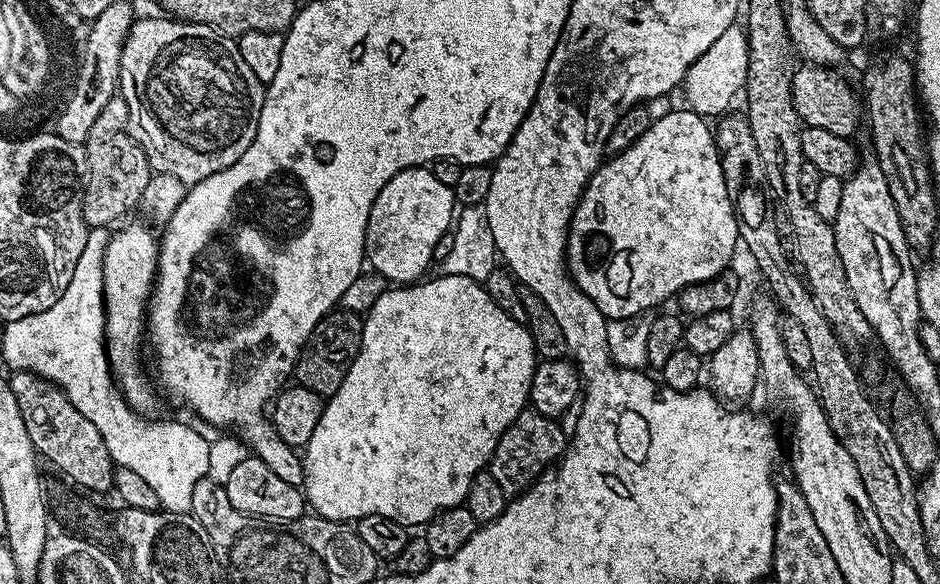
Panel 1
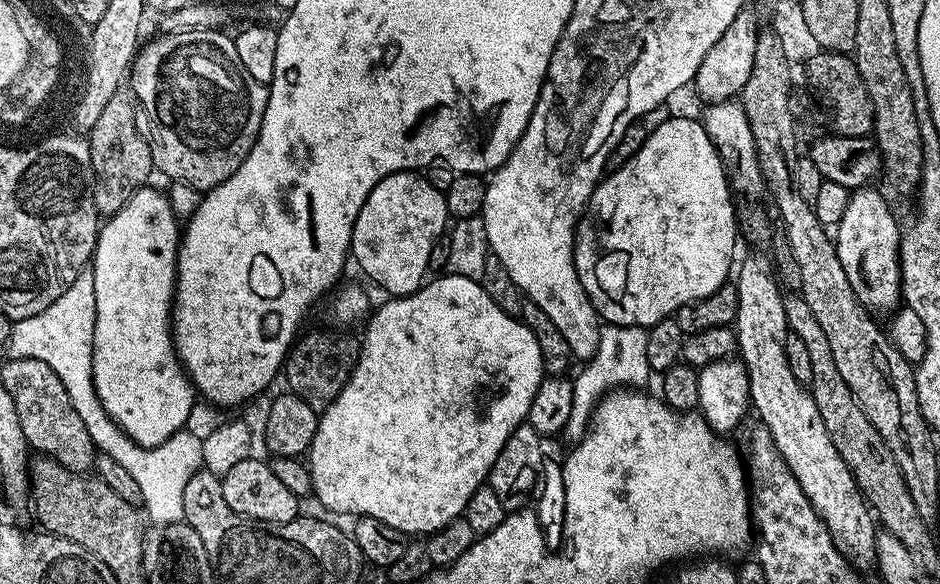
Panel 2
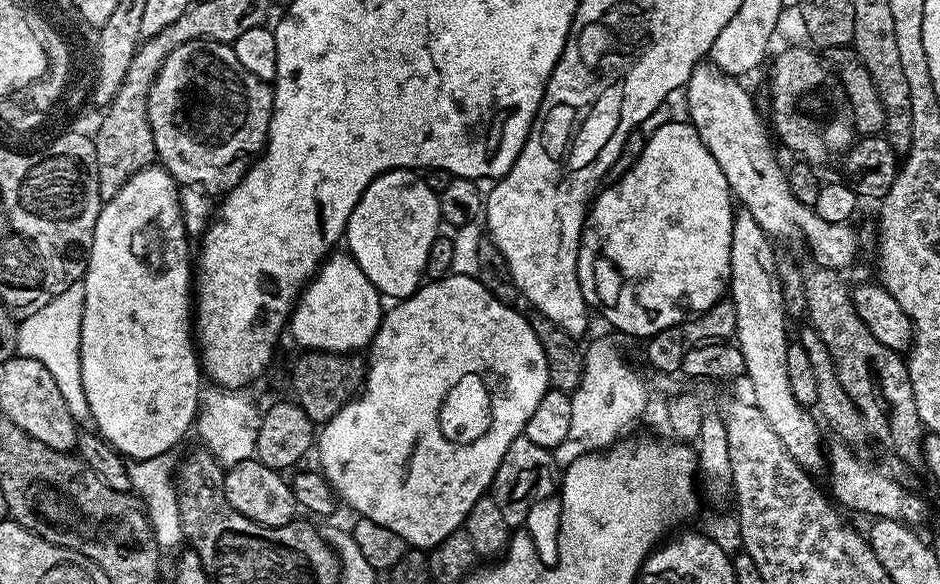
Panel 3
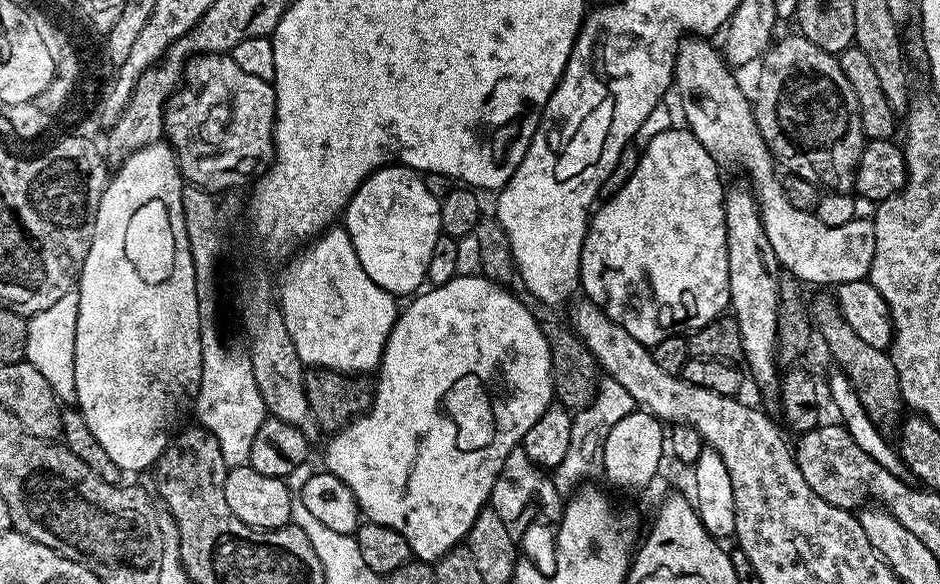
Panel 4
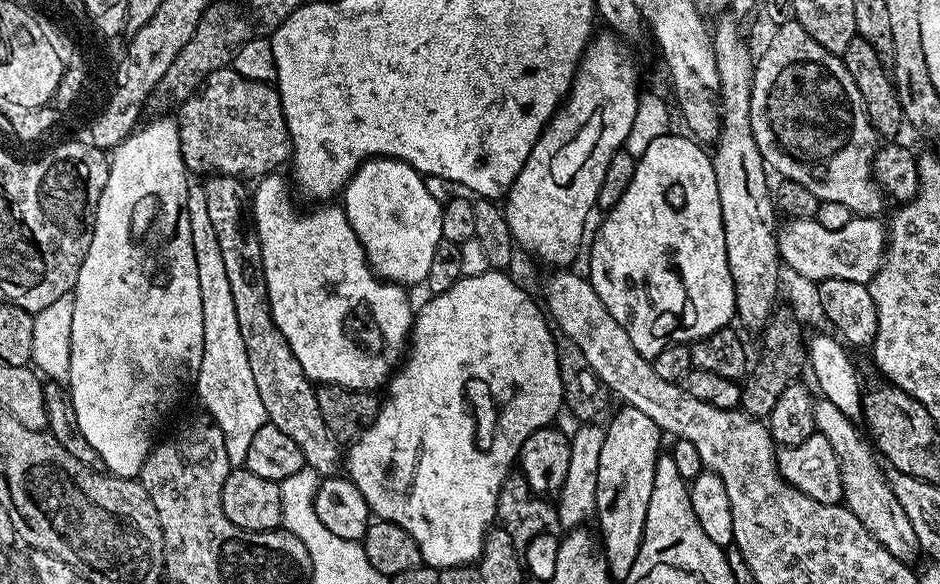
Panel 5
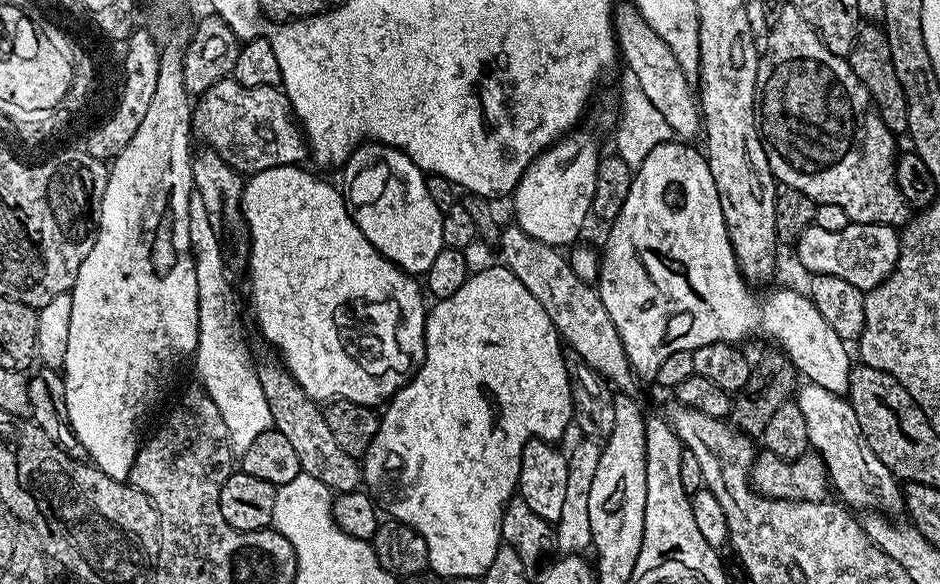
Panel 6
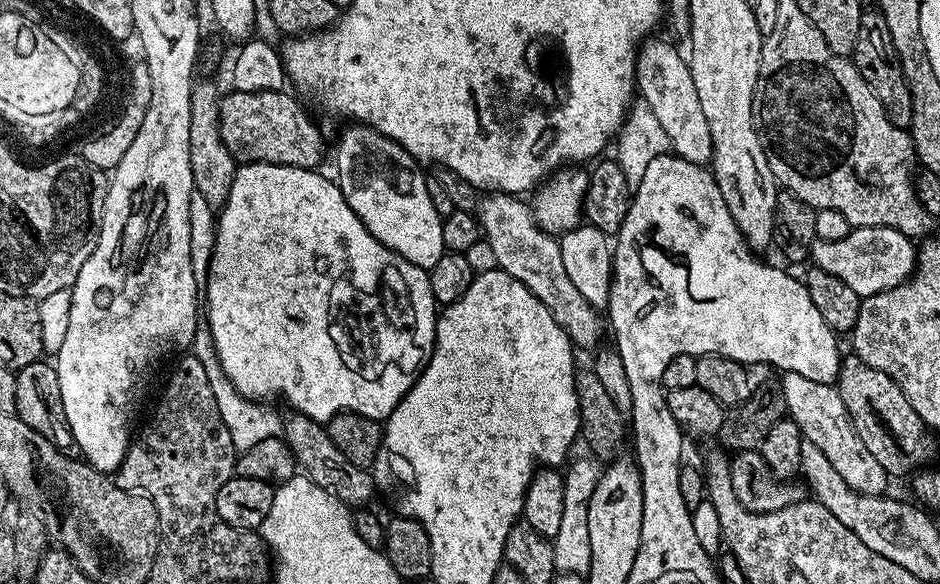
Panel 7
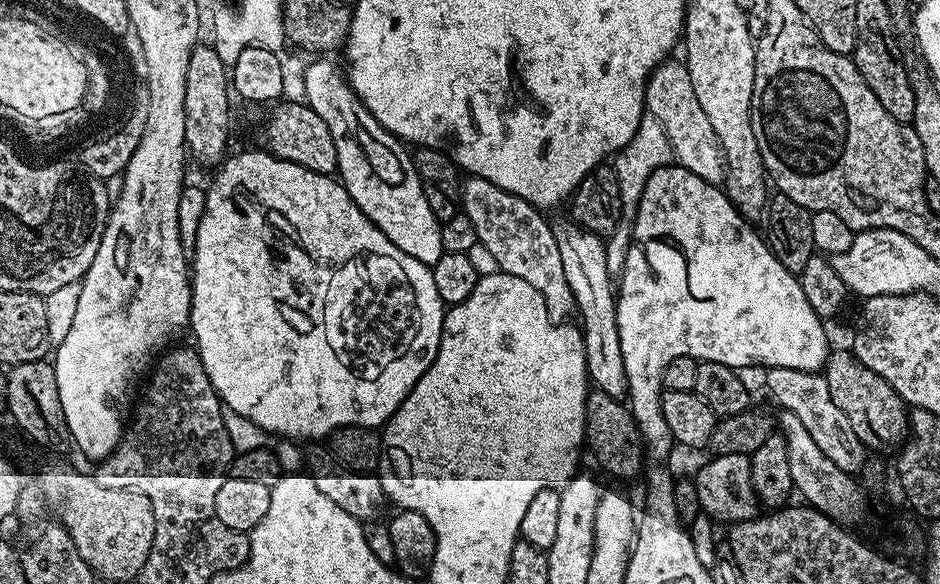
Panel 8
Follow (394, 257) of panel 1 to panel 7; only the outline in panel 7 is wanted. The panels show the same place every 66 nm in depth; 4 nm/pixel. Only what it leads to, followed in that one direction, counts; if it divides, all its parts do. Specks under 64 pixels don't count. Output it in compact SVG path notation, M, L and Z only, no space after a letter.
M359 122L351 125L340 136L340 145L336 148L336 168L340 171L338 183L350 210L358 214L362 226L382 242L390 250L394 250L406 262L414 266L431 270L445 254L442 242L442 217L434 210L434 202L430 202L430 194L426 190L425 173L420 172L421 165L402 146L398 146L390 138L381 136L379 132Z

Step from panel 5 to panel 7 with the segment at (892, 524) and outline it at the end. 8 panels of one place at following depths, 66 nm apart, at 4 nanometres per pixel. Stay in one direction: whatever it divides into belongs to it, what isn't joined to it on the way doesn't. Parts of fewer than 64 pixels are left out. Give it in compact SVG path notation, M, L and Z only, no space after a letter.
M783 373L784 381L778 384L778 390L784 395L788 407L787 415L802 430L805 440L818 446L826 459L838 470L843 481L858 494L885 495L889 490L890 477L878 466L874 454L862 446L862 438L854 430L850 422L850 414L846 410L846 402L842 402L840 392L833 385L814 382L810 378L802 378L802 374Z

